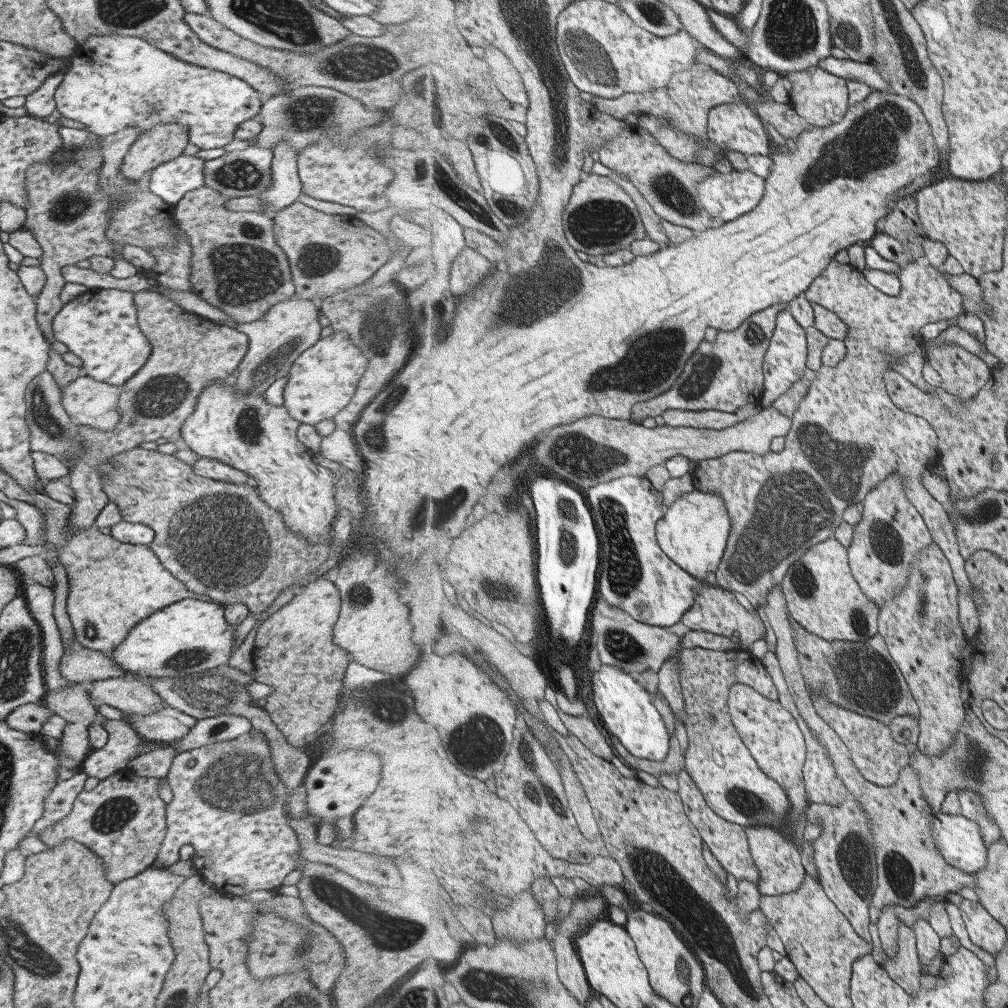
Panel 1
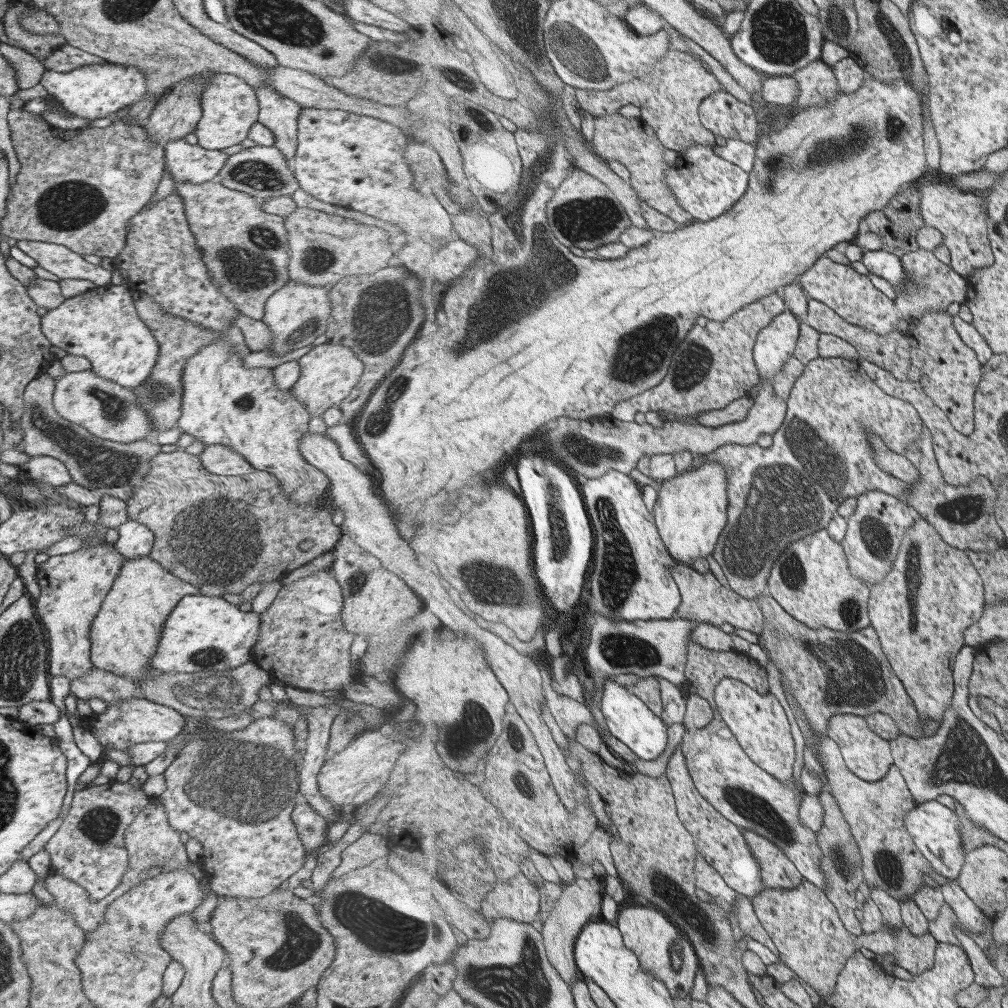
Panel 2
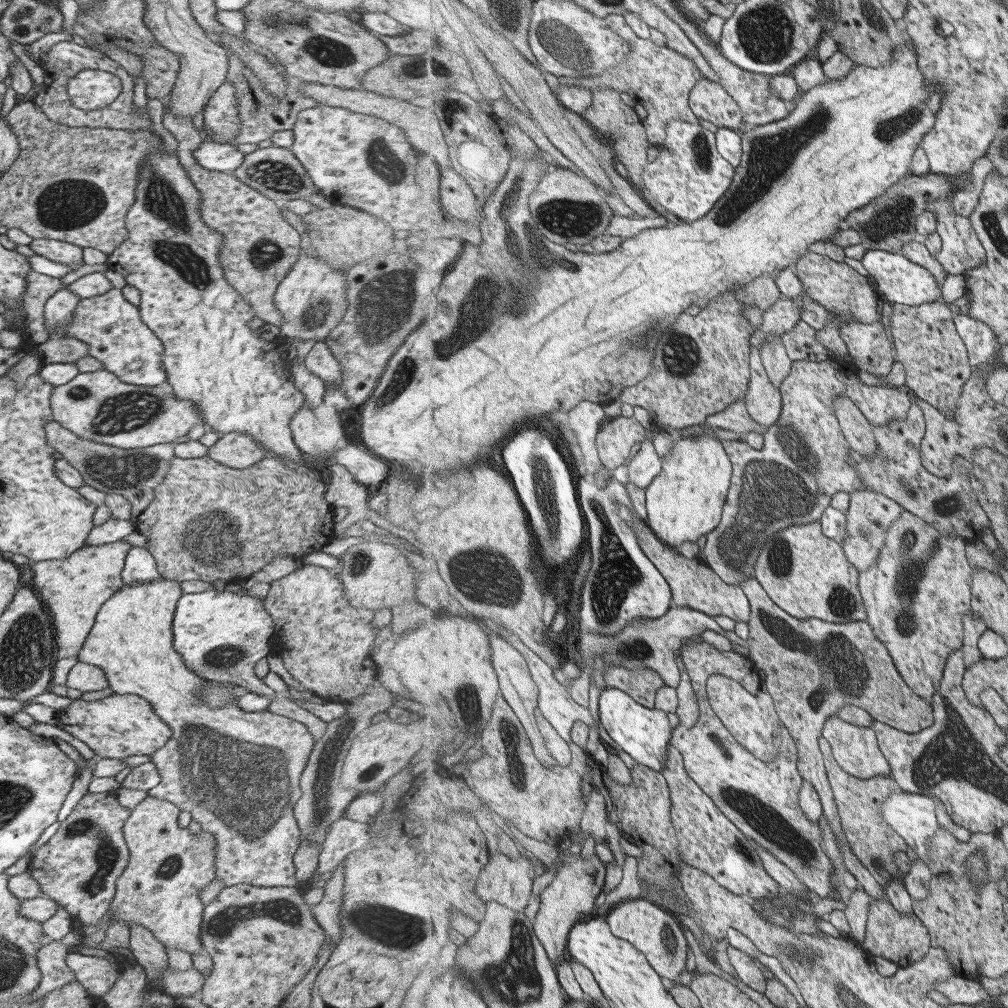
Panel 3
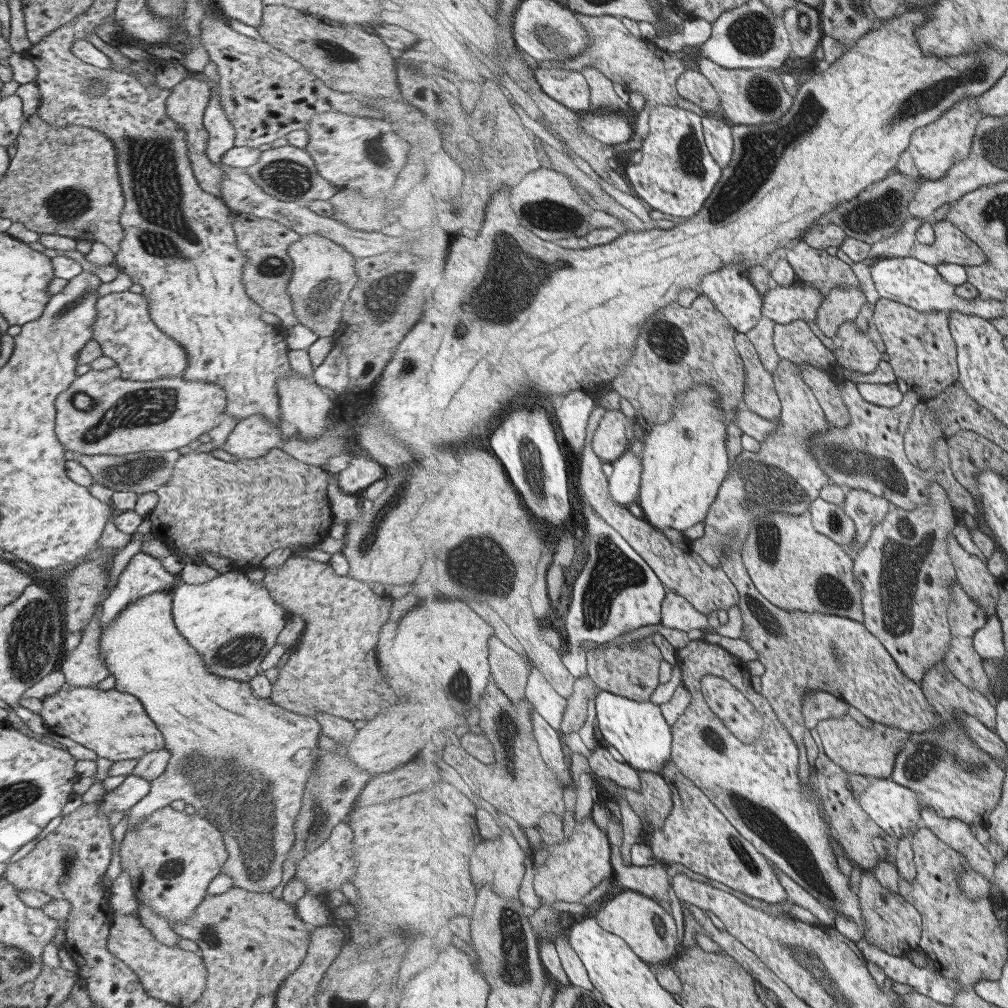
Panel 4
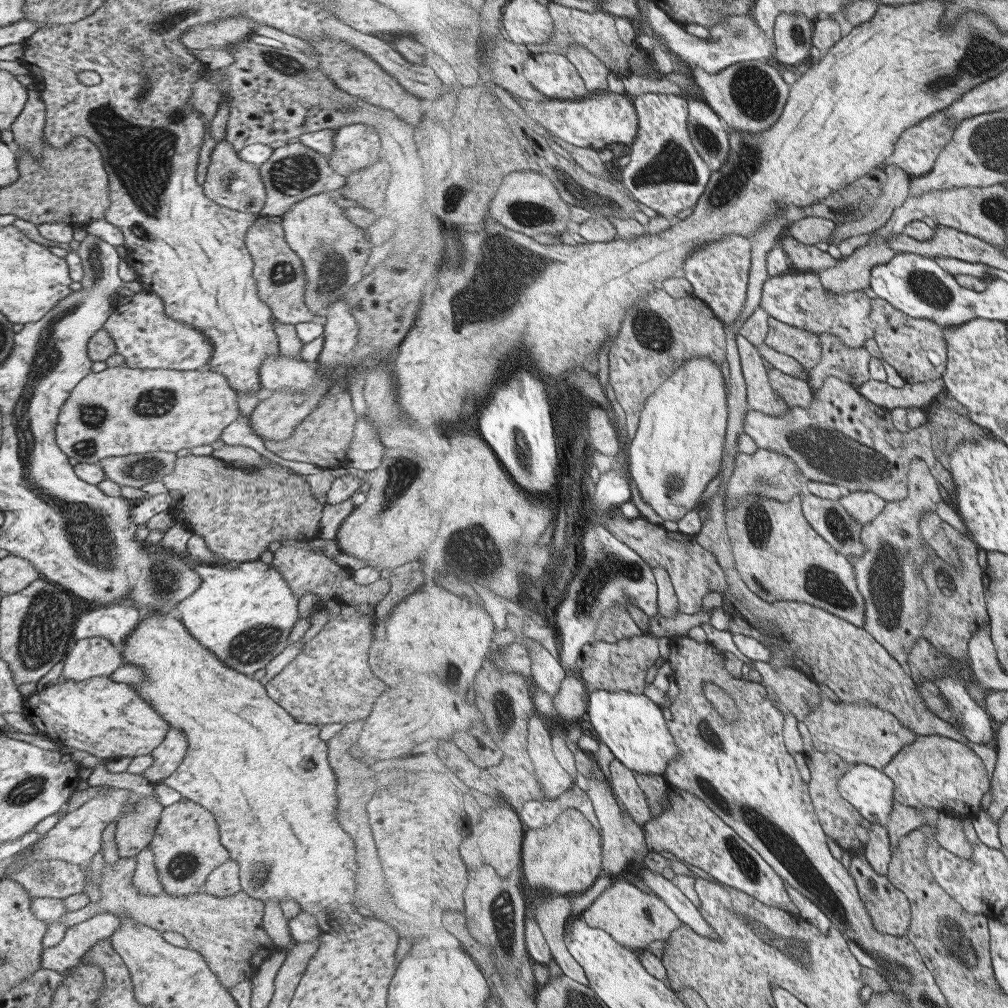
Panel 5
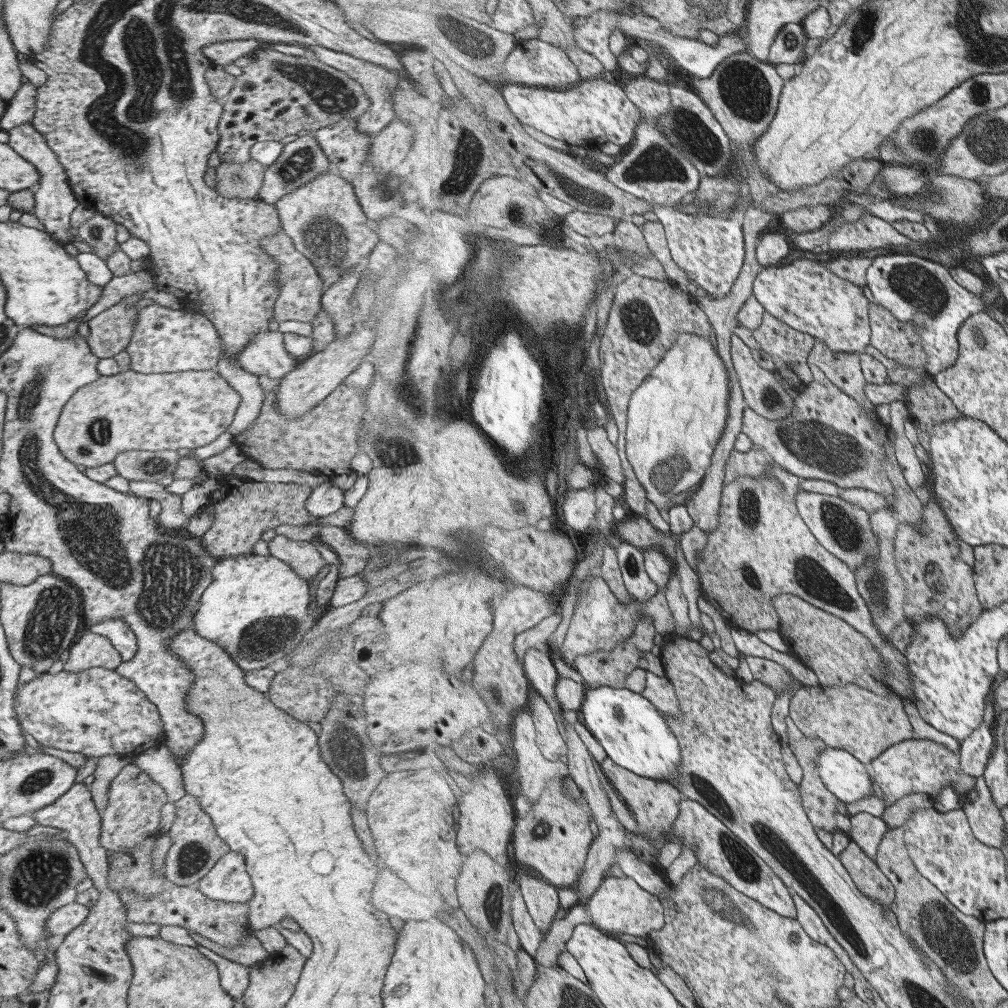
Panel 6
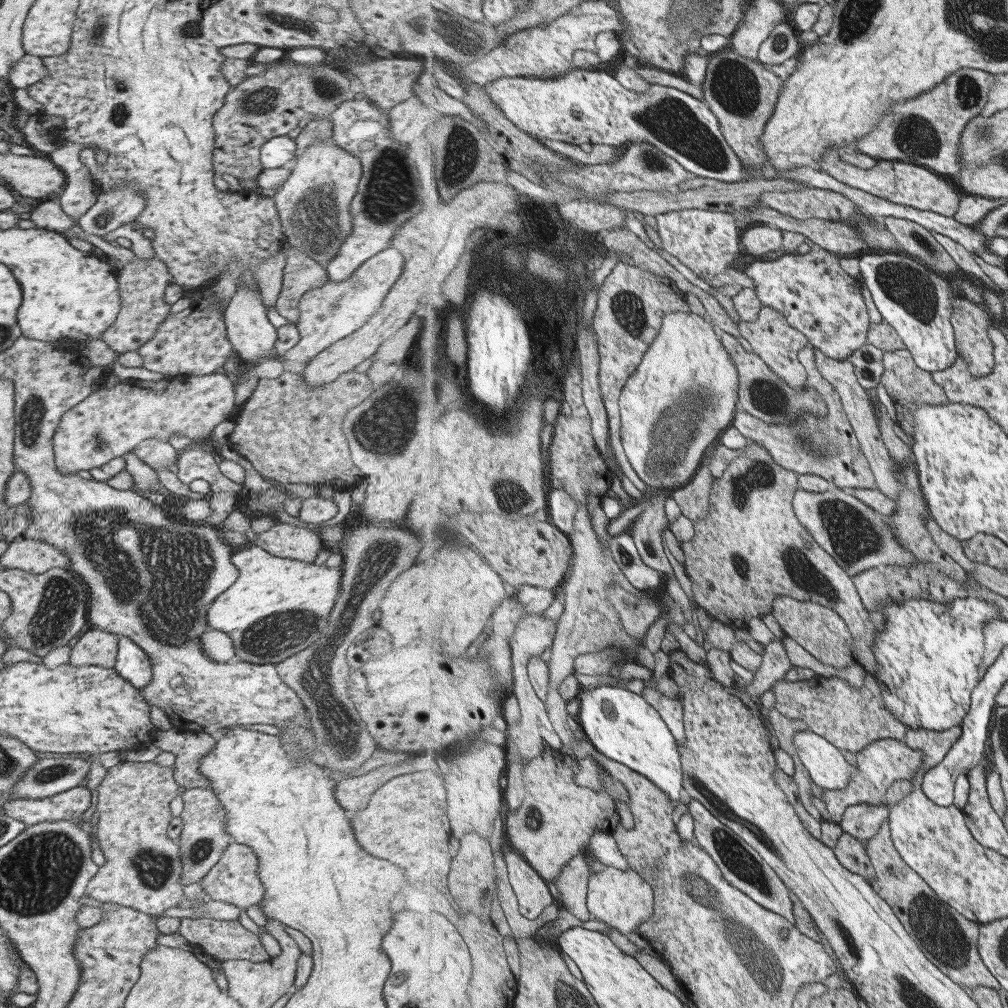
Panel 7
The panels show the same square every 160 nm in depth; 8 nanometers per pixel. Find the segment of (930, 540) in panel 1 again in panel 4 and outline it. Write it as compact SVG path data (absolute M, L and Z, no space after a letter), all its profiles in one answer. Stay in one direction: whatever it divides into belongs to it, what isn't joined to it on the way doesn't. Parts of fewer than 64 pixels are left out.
M862 489L848 490L843 512L852 517L855 522L854 543L846 547L846 552L855 559L857 553L872 539L873 531L884 522L884 519L893 510L893 505L883 496L875 496Z

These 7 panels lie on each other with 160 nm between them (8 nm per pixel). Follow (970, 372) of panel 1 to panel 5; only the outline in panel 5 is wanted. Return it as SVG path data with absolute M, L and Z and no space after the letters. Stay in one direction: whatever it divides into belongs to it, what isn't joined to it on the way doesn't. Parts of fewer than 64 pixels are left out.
M883 298L872 300L872 320L876 325L874 338L882 352L882 358L893 366L906 383L916 384L936 378L944 378L949 353L945 327L937 321L907 316Z

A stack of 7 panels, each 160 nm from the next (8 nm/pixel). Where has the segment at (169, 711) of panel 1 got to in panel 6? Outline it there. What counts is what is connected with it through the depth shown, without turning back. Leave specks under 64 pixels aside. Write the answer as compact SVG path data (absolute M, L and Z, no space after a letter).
M94 667L71 673L61 670L54 676L47 673L36 675L24 685L15 684L13 712L19 728L41 746L79 752L84 757L102 757L107 755L139 755L162 741L162 723L156 708L147 700L133 682L117 675L114 670Z

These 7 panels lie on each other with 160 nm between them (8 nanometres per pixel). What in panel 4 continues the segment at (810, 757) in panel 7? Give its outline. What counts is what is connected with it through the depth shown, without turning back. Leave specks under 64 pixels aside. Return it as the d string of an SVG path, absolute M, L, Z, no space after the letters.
M892 778L870 779L870 784L861 797L859 797L862 807L870 814L877 824L880 824L888 833L893 832L896 838L903 838L913 830L923 827L921 818L920 796L912 789L904 785L897 784Z

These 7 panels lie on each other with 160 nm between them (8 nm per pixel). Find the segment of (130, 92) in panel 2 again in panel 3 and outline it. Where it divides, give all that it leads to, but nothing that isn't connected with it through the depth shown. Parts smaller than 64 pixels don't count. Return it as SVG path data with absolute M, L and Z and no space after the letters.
M87 69L66 82L66 93L75 108L95 111L111 104L121 87L120 78L115 75L100 69Z

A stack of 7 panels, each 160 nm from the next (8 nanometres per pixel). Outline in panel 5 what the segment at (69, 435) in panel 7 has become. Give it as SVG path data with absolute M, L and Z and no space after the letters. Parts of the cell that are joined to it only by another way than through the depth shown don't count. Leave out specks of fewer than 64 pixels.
M106 367L100 372L91 372L84 376L69 393L64 403L59 407L56 425L54 428L55 444L67 455L73 464L93 463L97 464L98 460L109 456L127 456L128 454L143 454L144 452L177 452L181 448L193 448L193 446L203 446L211 444L220 439L223 429L233 422L237 414L237 394L228 384L227 379L218 372L211 372L207 368L195 370L171 370L171 369L149 369L139 370L123 367Z

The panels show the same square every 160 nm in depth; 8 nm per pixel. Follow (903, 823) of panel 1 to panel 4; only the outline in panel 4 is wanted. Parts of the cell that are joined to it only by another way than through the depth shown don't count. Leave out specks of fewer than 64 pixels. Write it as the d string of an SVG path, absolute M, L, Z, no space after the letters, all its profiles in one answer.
M823 751L817 760L819 768L819 782L821 782L821 794L823 794L823 806L831 819L832 836L840 840L841 848L847 851L848 856L865 869L874 870L882 861L879 852L873 846L873 838L877 836L889 840L888 832L875 822L869 813L862 807L861 801L851 790L849 784L849 772L840 767L828 754Z

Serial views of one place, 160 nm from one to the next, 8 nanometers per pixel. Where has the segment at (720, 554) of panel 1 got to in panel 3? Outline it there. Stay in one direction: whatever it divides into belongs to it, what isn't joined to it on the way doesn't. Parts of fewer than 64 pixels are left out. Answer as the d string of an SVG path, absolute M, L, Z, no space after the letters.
M700 434L700 436L674 438L672 451L661 458L664 464L663 472L645 489L647 523L654 533L671 547L681 546L683 542L697 542L701 536L707 538L710 532L720 526L724 518L724 506L729 500L734 468L722 440L716 439L715 434L711 436Z

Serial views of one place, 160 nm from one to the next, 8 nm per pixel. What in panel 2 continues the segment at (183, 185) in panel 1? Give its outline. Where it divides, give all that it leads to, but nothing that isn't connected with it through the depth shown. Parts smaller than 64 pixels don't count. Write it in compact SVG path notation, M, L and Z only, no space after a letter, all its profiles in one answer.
M183 138L170 140L164 147L165 170L173 179L173 192L179 183L201 184L215 181L227 155L189 145Z

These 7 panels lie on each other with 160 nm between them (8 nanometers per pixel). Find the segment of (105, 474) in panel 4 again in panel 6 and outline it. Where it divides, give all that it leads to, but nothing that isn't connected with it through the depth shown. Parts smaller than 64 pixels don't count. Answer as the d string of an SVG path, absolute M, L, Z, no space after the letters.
M127 450L117 454L110 463L116 468L116 474L127 481L146 480L147 482L156 482L174 471L179 458L180 456L173 450Z

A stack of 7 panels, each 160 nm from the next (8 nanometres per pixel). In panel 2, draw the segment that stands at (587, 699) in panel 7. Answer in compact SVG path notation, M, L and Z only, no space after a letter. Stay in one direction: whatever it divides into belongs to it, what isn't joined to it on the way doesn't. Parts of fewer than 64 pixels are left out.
M606 678L602 683L604 687L600 708L609 731L629 746L633 752L636 752L639 758L657 760L669 746L667 744L667 723L629 688L617 684L612 678Z

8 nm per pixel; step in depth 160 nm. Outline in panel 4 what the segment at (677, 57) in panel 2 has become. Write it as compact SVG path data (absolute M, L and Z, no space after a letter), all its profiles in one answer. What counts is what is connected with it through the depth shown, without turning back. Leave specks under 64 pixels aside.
M576 13L576 15L588 32L588 48L582 54L565 62L564 68L581 73L584 68L594 66L613 82L623 84L627 91L637 92L645 98L646 107L643 112L638 113L634 121L636 131L633 138L629 142L615 145L616 152L627 149L639 151L644 140L649 136L651 106L657 104L677 106L677 100L680 97L678 80L688 70L687 66L683 64L683 60L659 49L652 41L634 35L620 17L589 16L581 13Z

